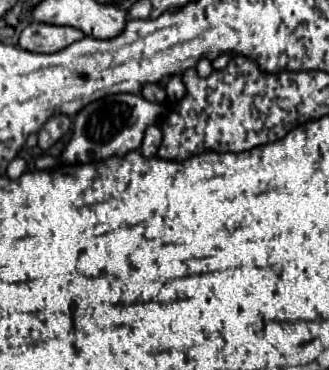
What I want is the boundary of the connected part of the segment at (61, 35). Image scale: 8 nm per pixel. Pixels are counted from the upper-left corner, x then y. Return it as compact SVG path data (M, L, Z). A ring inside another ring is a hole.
M30 22L22 30L18 44L28 52L50 54L50 52L58 52L82 38L84 38L84 34L76 28L70 28L70 26L52 26L52 24Z

